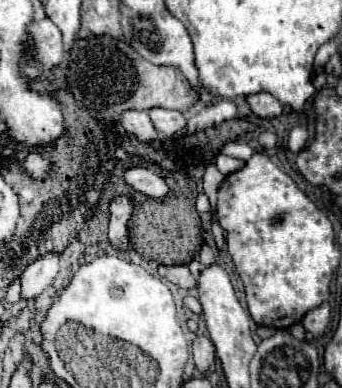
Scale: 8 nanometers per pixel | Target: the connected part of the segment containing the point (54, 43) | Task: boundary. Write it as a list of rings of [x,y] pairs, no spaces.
[[[46,17],[42,21],[34,21],[30,25],[30,33],[34,37],[34,45],[30,51],[30,65],[24,67],[24,73],[32,79],[38,79],[42,73],[60,65],[64,59],[62,35],[58,27]]]

